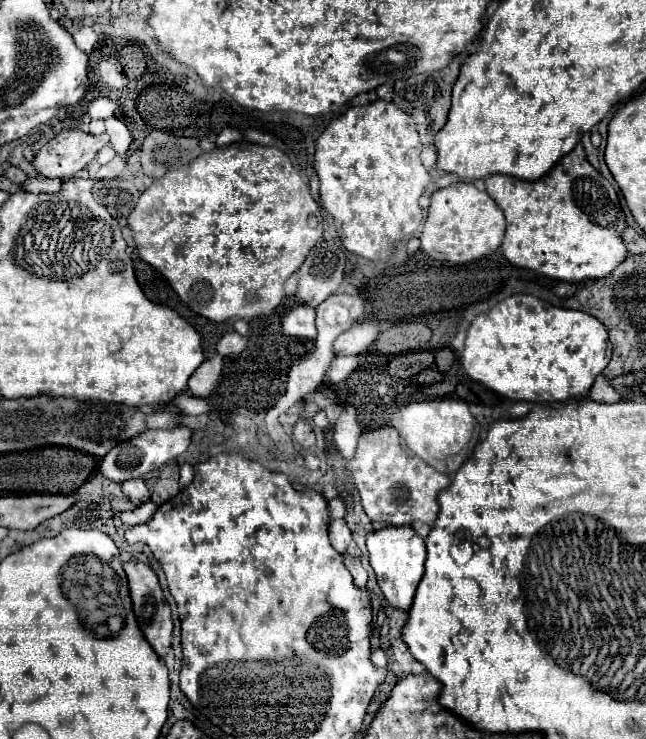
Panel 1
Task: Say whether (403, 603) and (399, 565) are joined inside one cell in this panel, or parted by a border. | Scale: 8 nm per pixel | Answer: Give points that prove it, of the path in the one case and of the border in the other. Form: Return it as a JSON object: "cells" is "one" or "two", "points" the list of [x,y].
{"cells":"one","points":[[403,584]]}

